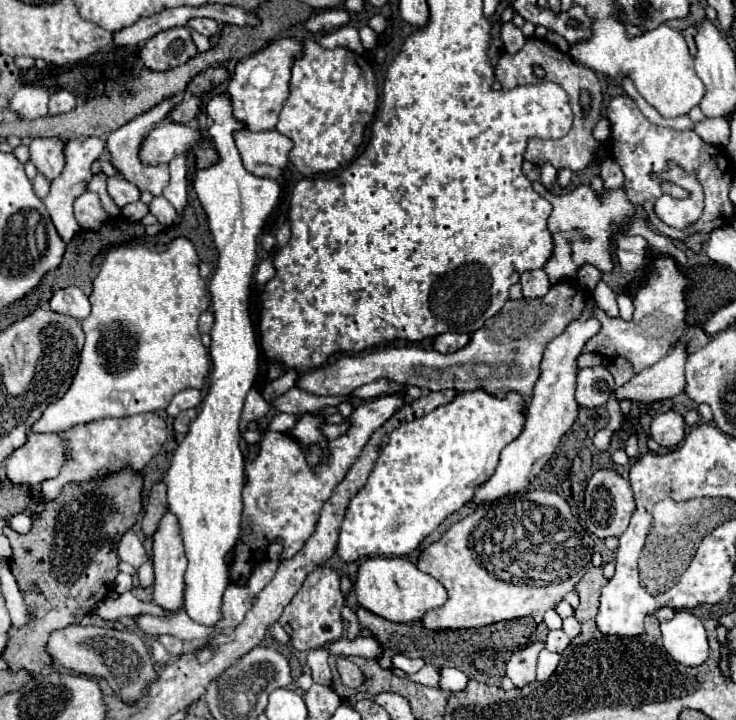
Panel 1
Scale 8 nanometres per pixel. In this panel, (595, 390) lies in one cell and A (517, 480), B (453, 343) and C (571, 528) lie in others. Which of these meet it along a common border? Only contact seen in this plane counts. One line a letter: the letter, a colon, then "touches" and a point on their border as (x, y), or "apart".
A: touches (574, 391)
B: apart
C: apart

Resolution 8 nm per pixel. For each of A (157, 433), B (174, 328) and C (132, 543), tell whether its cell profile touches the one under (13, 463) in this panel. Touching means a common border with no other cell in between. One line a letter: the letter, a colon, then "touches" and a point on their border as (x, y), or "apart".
A: touches (62, 465)
B: touches (45, 432)
C: apart

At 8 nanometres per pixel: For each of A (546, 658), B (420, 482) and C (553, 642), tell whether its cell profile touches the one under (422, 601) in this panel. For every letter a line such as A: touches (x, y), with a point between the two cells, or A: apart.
A: apart
B: touches (384, 556)
C: apart

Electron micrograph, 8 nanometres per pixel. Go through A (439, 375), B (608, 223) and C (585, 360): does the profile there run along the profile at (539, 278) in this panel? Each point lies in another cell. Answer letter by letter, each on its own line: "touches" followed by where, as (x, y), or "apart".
A: touches (538, 297)
B: touches (548, 275)
C: apart

